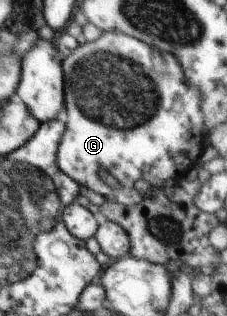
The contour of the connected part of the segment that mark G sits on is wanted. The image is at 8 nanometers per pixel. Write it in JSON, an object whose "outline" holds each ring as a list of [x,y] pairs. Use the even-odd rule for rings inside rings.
{"outline":[[[103,31],[96,41],[78,45],[63,59],[65,92],[63,120],[65,122],[58,153],[58,167],[82,189],[103,195],[109,202],[131,206],[141,198],[134,183],[145,179],[152,188],[162,187],[169,179],[187,177],[198,166],[206,138],[201,95],[186,83],[184,70],[170,53],[146,45],[143,41],[118,33]],[[100,171],[108,171],[120,185],[110,187],[100,179]]]}

